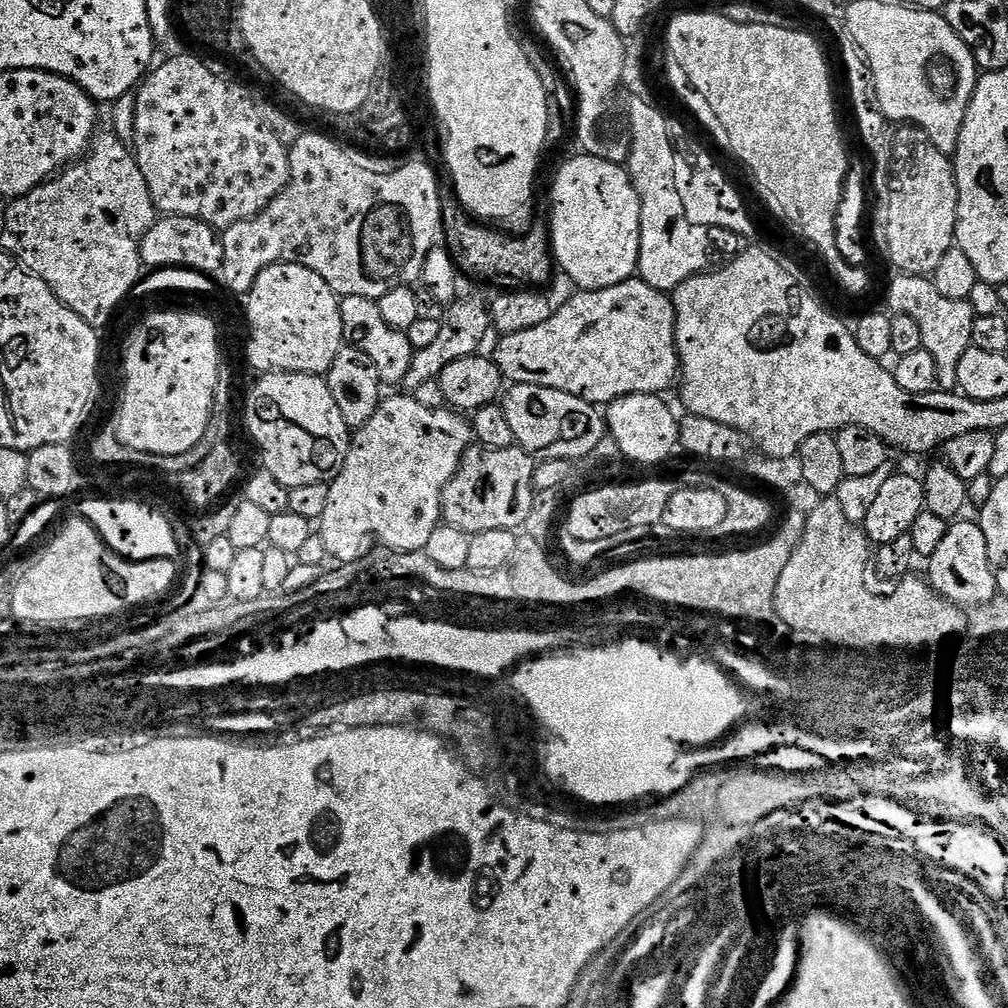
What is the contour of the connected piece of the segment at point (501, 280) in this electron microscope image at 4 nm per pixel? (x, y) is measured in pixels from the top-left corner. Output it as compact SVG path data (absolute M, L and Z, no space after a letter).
M445 203L442 208L442 240L457 269L463 275L465 272L476 280L489 280L492 284L501 284L499 287L504 290L532 290L537 286L544 286L540 284L551 278L552 268L554 272L554 253L547 227L532 228L525 236L507 236L504 232L495 232L492 229L495 227L487 223L477 222L463 207L453 204Z

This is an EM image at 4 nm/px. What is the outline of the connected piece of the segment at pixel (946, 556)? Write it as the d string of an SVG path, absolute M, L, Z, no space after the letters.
M964 519L949 523L946 538L942 538L938 550L934 550L934 554L927 557L926 579L945 601L963 605L964 600L972 600L973 605L983 605L998 595L996 579L986 550L986 534L982 534L979 523L972 521L971 524Z

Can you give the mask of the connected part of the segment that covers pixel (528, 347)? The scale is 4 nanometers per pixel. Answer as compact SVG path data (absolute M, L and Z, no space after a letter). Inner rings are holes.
M633 278L618 286L593 292L580 290L575 294L561 308L559 305L542 326L497 339L494 359L505 381L562 390L597 406L607 406L630 394L664 394L671 384L673 387L677 383L680 356L676 353L676 311L669 293L654 290L645 280Z

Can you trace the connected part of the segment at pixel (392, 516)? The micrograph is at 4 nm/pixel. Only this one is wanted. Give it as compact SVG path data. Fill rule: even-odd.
M403 394L404 396L392 396L381 399L378 410L376 411L376 420L400 420L400 436L364 436L368 434L356 434L351 437L348 445L348 457L340 471L337 472L335 480L328 484L330 490L330 498L326 502L326 514L322 514L322 518L318 522L318 534L322 538L322 542L326 542L326 550L329 557L334 561L340 560L341 565L355 564L362 555L360 543L368 540L373 536L380 544L385 544L385 549L394 552L423 552L426 542L430 542L430 534L434 534L434 530L442 522L440 507L442 506L442 490L446 486L446 482L450 482L450 478L454 476L462 458L466 454L466 450L473 447L474 437L472 434L472 425L461 413L445 406L438 410L430 410L430 406L422 406L422 402L418 402L415 395Z

